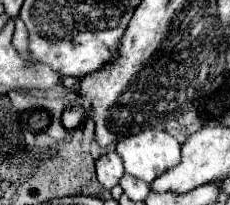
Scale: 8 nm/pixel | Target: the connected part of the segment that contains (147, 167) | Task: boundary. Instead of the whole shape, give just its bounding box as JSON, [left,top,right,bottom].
[117,130,181,184]

